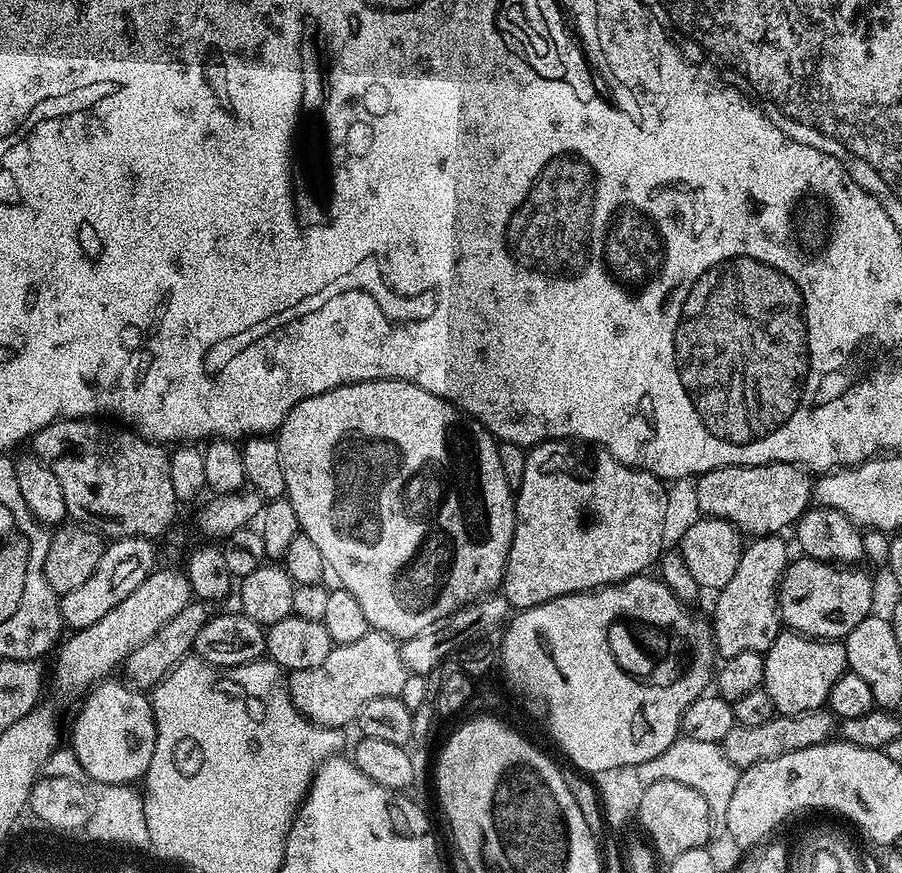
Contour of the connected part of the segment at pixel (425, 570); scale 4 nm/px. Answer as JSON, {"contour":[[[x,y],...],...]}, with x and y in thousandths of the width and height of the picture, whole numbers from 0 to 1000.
{"contour":[[[402,435],[396,440],[380,440],[330,460],[330,465],[326,465],[310,486],[308,507],[313,520],[313,543],[317,543],[317,572],[322,580],[326,580],[333,609],[353,625],[363,654],[377,663],[374,664],[376,672],[392,680],[397,694],[401,694],[401,703],[406,703],[409,721],[426,724],[447,735],[504,707],[509,696],[525,691],[533,683],[549,679],[555,672],[572,606],[570,561],[561,552],[561,543],[557,543],[550,501],[531,481],[511,472],[504,463],[449,435]]]}

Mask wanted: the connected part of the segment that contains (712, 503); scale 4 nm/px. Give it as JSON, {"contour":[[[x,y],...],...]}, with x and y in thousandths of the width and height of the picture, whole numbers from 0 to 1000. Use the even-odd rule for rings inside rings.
{"contour":[[[851,530],[851,532],[836,532],[836,533],[812,533],[809,535],[796,535],[789,540],[785,540],[777,544],[772,552],[774,564],[774,583],[782,590],[790,590],[796,592],[798,596],[808,596],[813,601],[820,606],[822,611],[826,613],[831,612],[833,615],[839,614],[853,614],[868,611],[869,605],[874,606],[881,599],[887,592],[894,586],[899,578],[902,568],[902,552],[899,544],[886,533],[874,532],[874,530]]]}

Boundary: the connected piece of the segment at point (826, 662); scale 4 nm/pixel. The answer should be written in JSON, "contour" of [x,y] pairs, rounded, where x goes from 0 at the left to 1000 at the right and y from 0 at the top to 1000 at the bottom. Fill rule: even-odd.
{"contour":[[[877,722],[866,723],[847,748],[846,788],[854,795],[861,817],[882,820],[912,812],[920,800],[925,781],[939,766],[938,745],[930,733],[901,733]]]}

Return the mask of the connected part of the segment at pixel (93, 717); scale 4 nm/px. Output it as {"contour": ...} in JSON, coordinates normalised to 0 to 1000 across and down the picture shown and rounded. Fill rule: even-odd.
{"contour":[[[116,777],[92,798],[93,808],[80,829],[80,863],[86,868],[90,885],[108,899],[154,895],[166,877],[173,849],[169,803],[136,778]]]}

